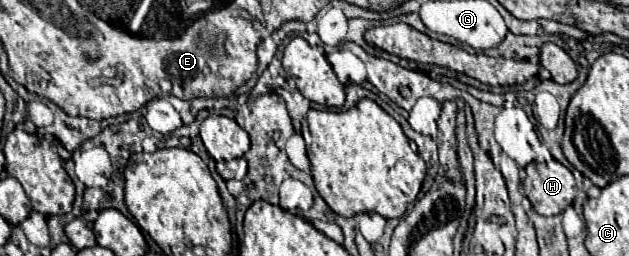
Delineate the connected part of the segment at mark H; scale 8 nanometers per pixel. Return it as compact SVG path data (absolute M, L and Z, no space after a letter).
M545 161L545 163L531 163L525 167L525 179L523 179L523 195L531 201L533 209L545 217L559 215L567 205L573 203L577 197L577 185L571 175L571 171L561 165L559 161Z

